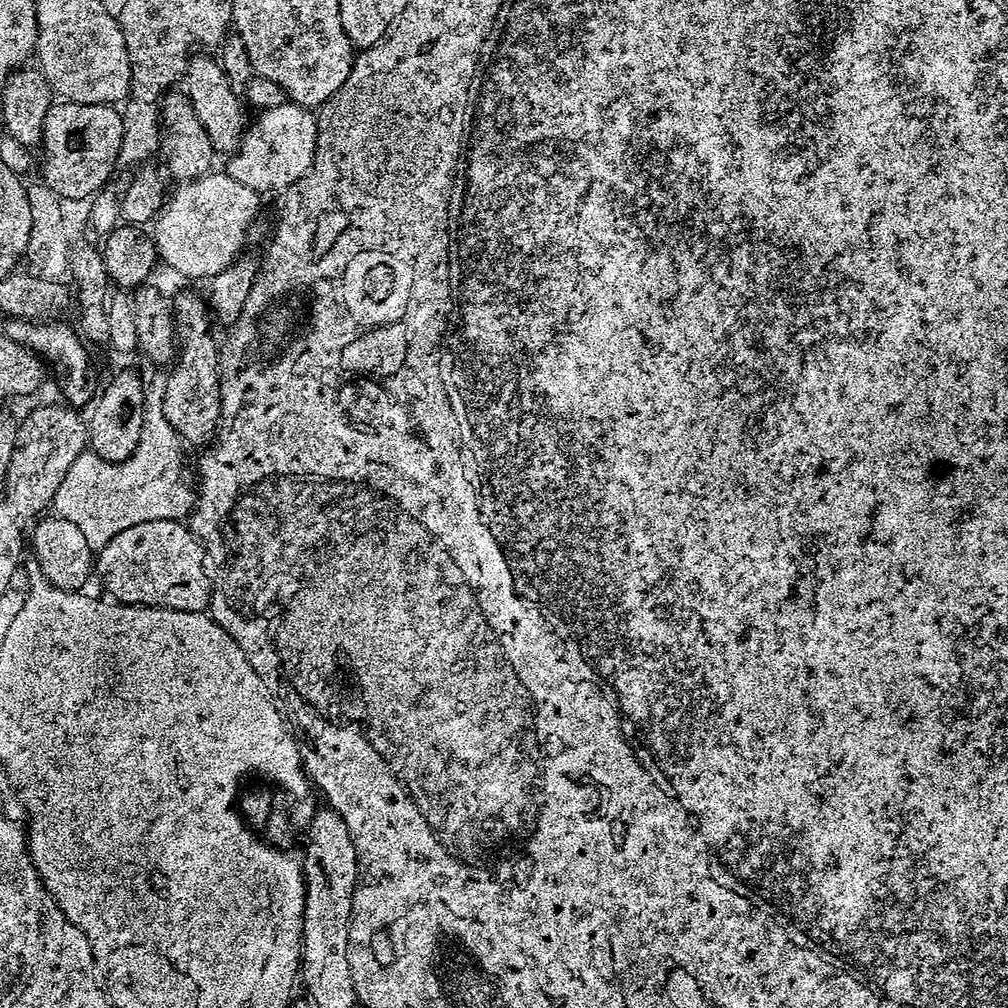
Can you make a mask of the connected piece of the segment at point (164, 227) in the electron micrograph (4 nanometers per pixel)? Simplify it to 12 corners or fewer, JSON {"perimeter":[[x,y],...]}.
{"perimeter":[[222,170],[175,186],[152,224],[181,277],[232,264],[261,195]]}

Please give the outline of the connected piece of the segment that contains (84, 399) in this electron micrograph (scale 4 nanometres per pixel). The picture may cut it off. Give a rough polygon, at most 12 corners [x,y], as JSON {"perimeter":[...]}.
{"perimeter":[[12,318],[3,335],[60,371],[69,405],[93,403],[87,346],[59,319]]}

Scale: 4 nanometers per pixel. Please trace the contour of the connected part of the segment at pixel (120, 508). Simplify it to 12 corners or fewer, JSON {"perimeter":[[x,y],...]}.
{"perimeter":[[144,379],[142,435],[112,463],[84,449],[53,511],[94,550],[130,526],[181,521],[195,471]]}

